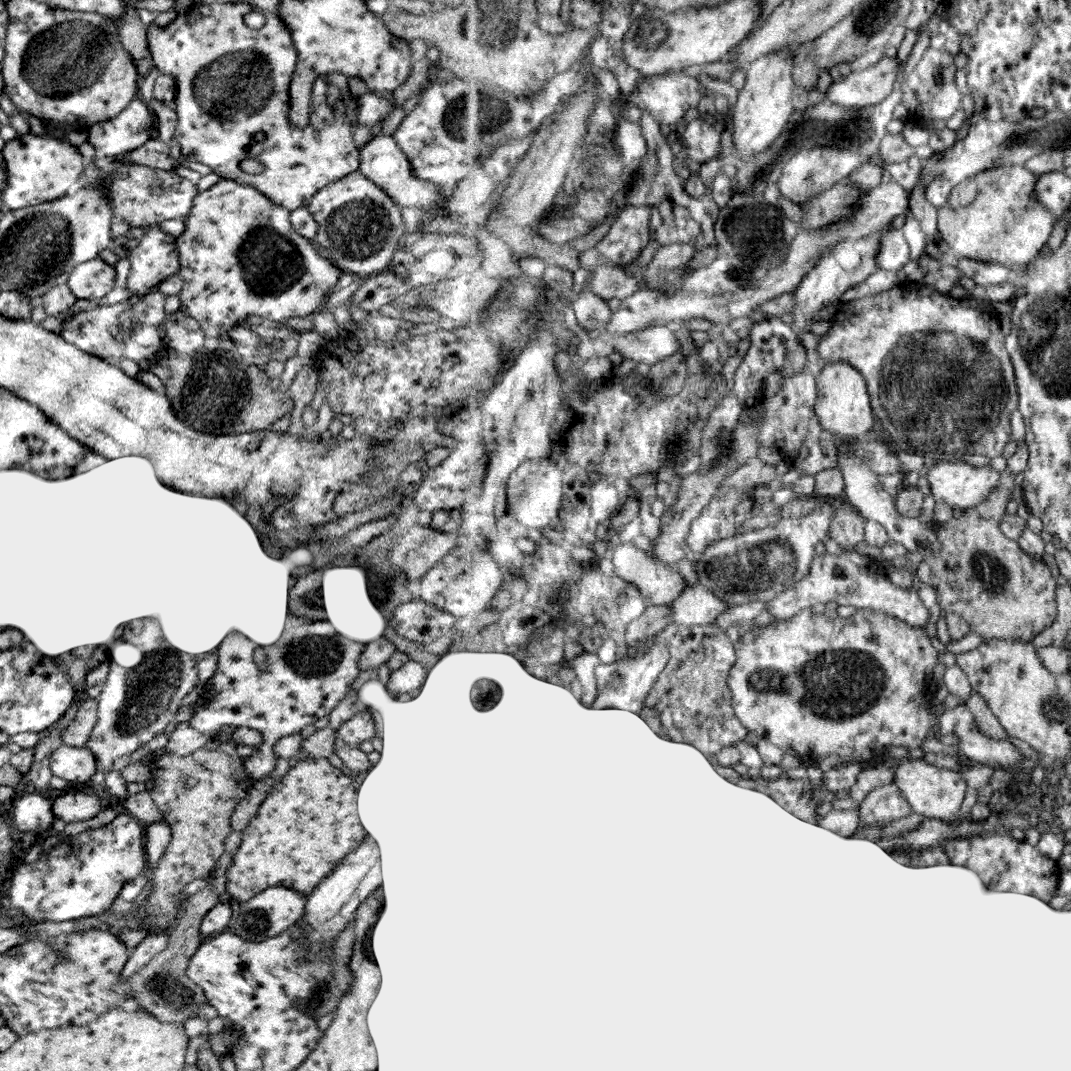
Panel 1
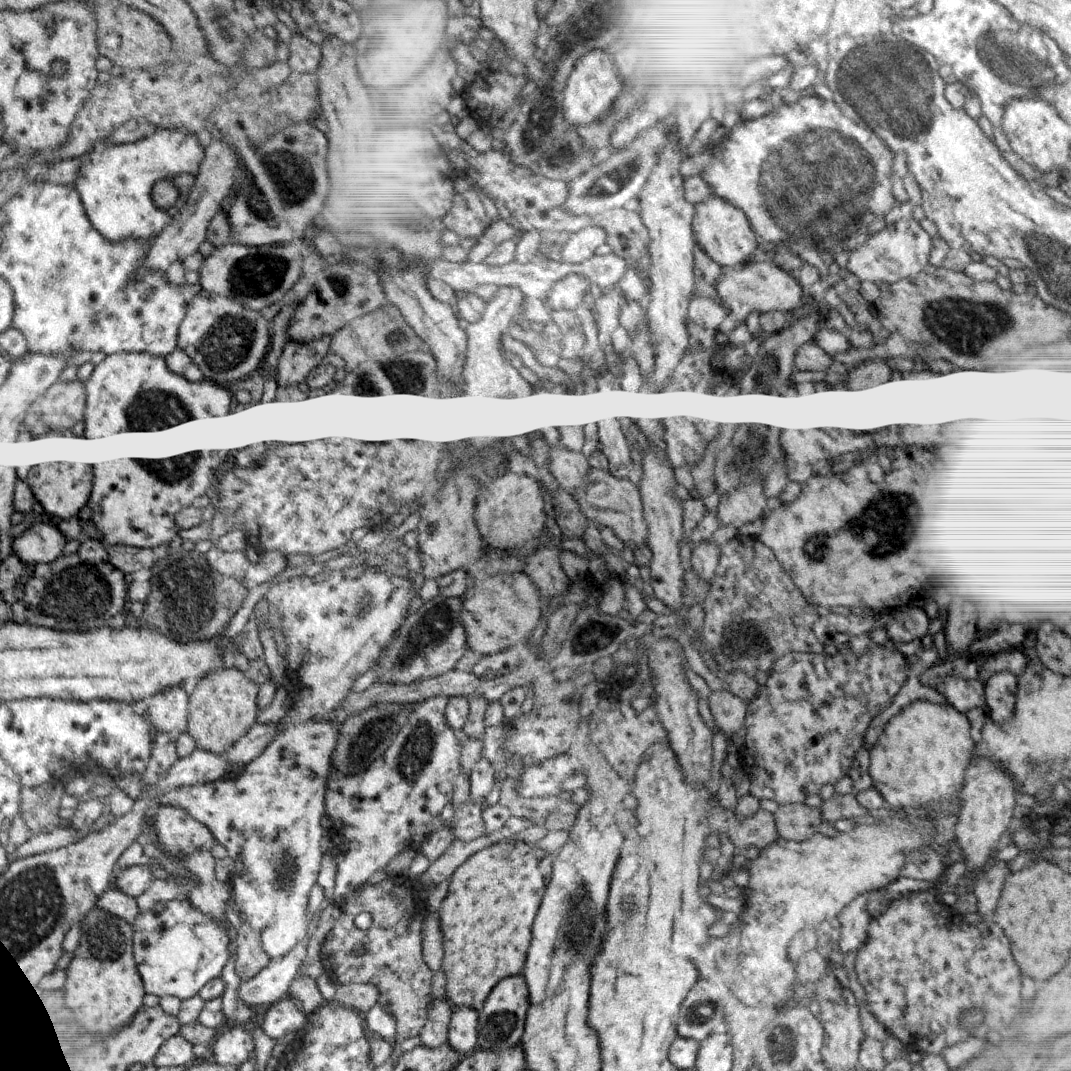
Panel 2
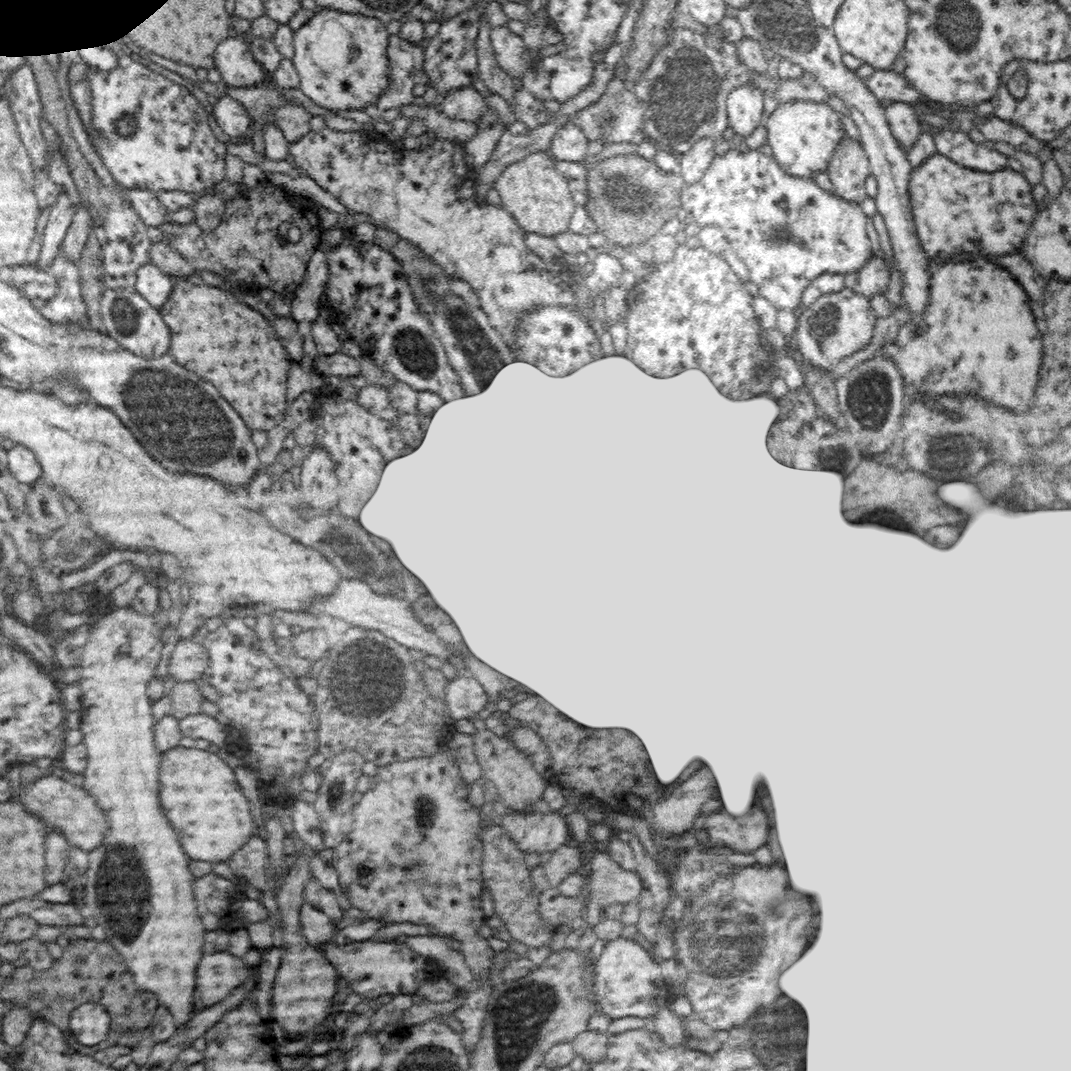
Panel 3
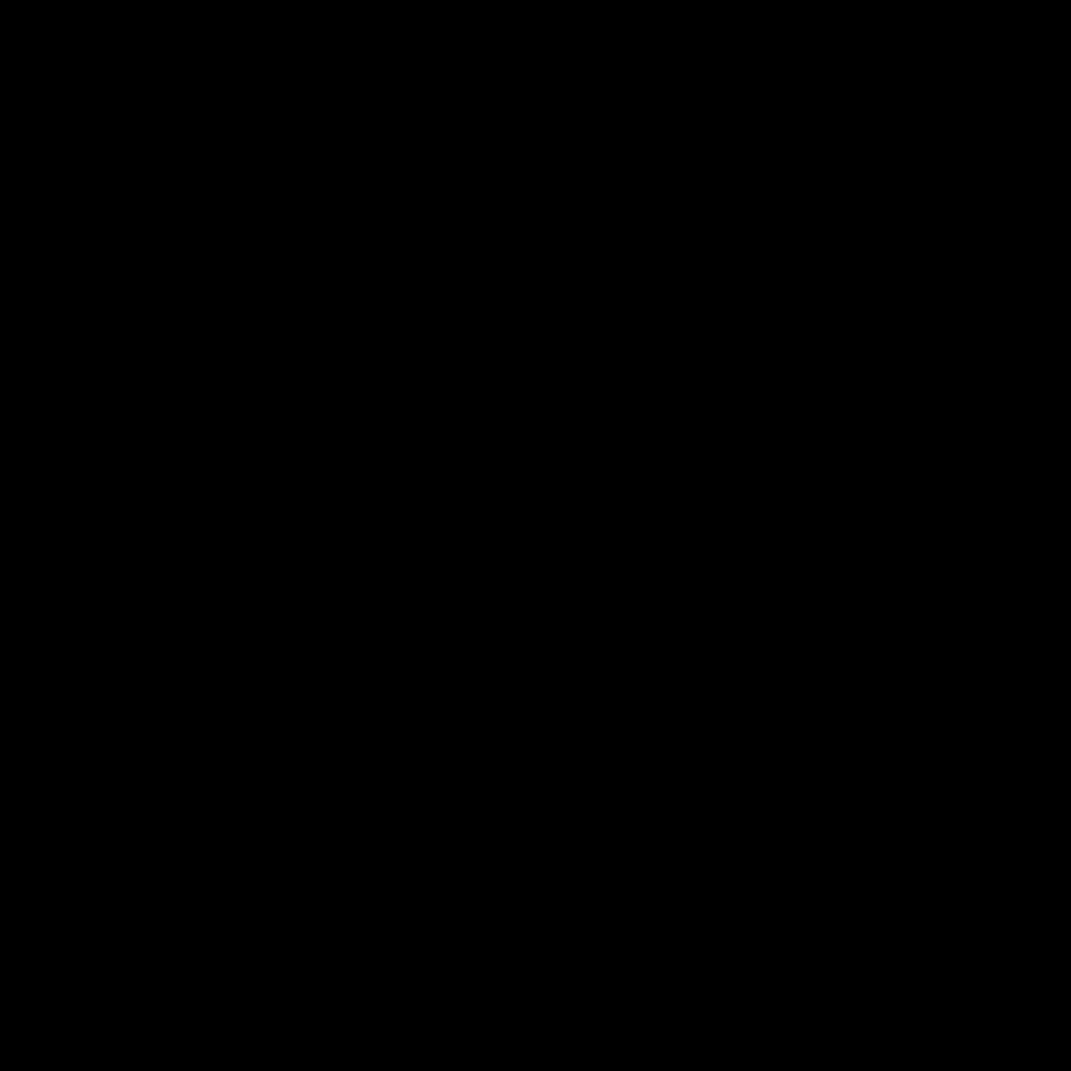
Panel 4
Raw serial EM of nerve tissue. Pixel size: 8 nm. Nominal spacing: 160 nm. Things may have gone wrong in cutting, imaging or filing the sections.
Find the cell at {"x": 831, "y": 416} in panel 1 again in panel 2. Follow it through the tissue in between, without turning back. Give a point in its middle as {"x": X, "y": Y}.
{"x": 723, "y": 230}

